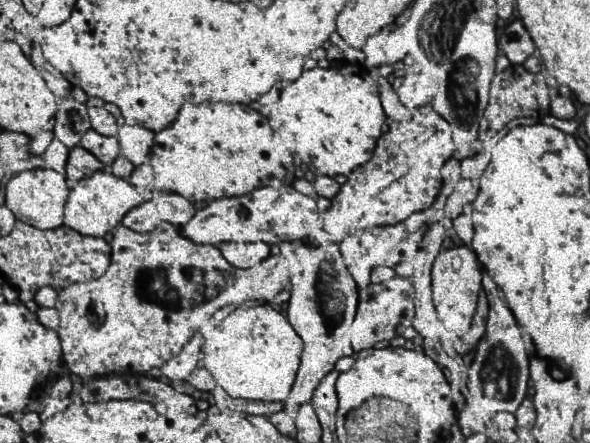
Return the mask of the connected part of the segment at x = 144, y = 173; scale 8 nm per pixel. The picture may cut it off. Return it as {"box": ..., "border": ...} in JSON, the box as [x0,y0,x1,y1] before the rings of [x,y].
{"box":[128,163,152,187],"border":[[[148,163],[144,165],[138,165],[132,173],[132,177],[128,177],[128,181],[134,185],[134,187],[150,187],[152,185],[152,167]]]}

